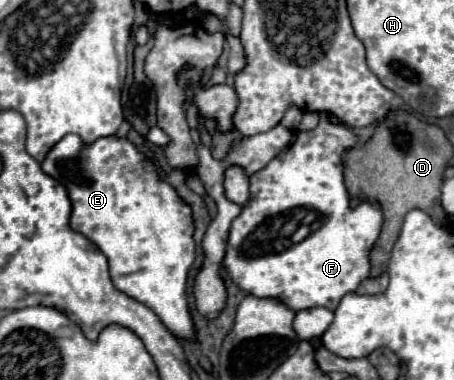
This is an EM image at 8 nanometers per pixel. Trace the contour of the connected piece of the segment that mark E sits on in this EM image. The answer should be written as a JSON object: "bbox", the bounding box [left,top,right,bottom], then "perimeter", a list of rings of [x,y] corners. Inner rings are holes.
{"bbox":[41,134,195,342],"perimeter":[[[67,134],[51,148],[41,168],[45,174],[49,174],[67,188],[73,202],[71,228],[95,242],[97,248],[107,256],[115,288],[151,308],[177,338],[193,342],[195,326],[189,314],[185,294],[187,272],[195,260],[191,208],[177,196],[177,192],[167,182],[159,180],[155,168],[129,140],[117,140],[115,136],[99,138],[97,142],[85,146],[77,134]]]}

